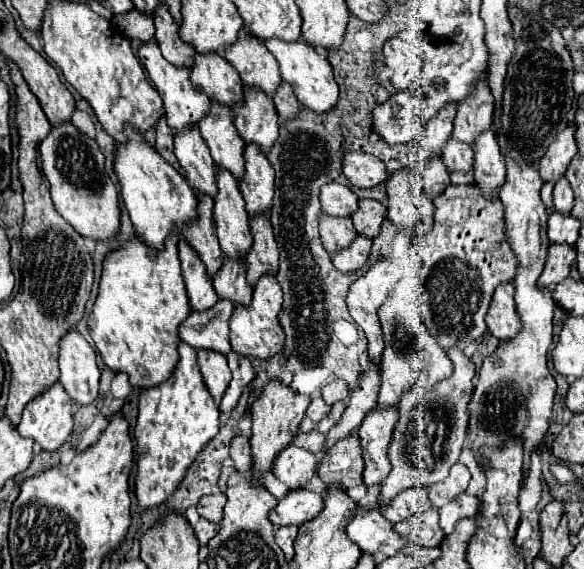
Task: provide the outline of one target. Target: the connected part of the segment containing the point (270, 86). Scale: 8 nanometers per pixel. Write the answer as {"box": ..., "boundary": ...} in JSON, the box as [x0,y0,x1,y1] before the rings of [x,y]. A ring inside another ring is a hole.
{"box":[224,30,282,96],"boundary":[[[242,30],[234,46],[232,44],[226,46],[224,56],[238,70],[246,86],[258,86],[268,96],[274,94],[282,78],[280,78],[278,62],[264,46],[264,40],[254,38],[252,34],[244,34]]]}

